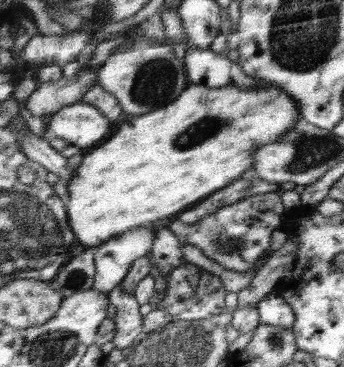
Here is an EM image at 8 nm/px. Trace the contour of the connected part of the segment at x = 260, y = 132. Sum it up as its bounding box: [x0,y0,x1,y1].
[67,81,298,247]

